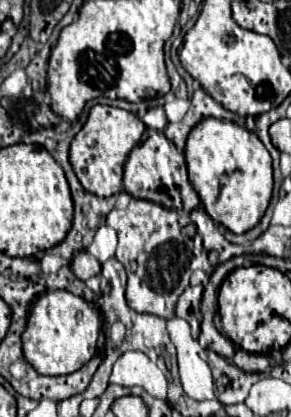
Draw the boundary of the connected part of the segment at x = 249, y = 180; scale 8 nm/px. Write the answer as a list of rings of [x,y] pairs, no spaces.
[[[203,119],[197,123],[185,145],[189,181],[201,197],[209,217],[229,231],[241,235],[253,229],[265,215],[273,191],[271,155],[259,137],[237,123],[221,119]]]

